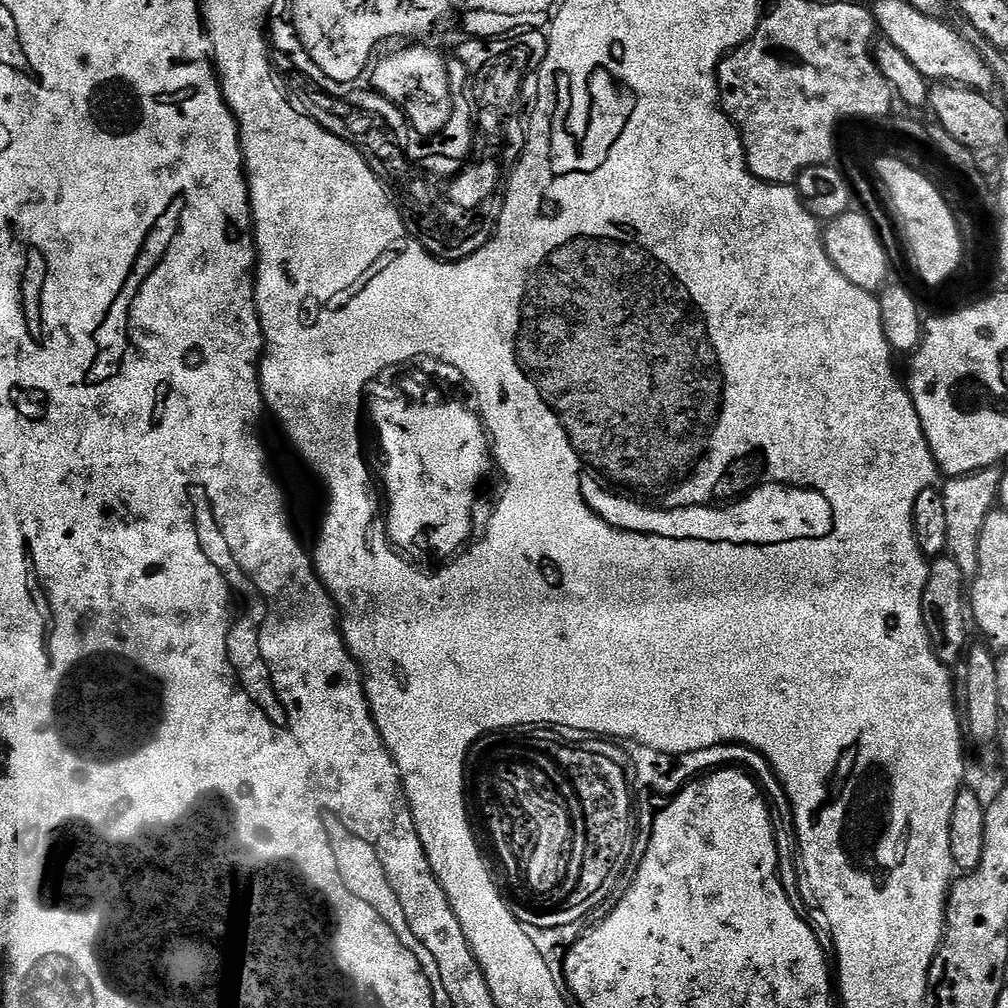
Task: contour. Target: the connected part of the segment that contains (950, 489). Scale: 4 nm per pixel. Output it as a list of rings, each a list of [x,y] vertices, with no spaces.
[[[999,467],[983,468],[968,476],[949,479],[943,485],[942,503],[946,505],[947,519],[946,552],[954,562],[958,562],[958,570],[962,570],[965,578],[975,577],[978,570],[978,542],[982,538],[982,526],[986,526],[986,518],[1000,499],[1000,474]]]

